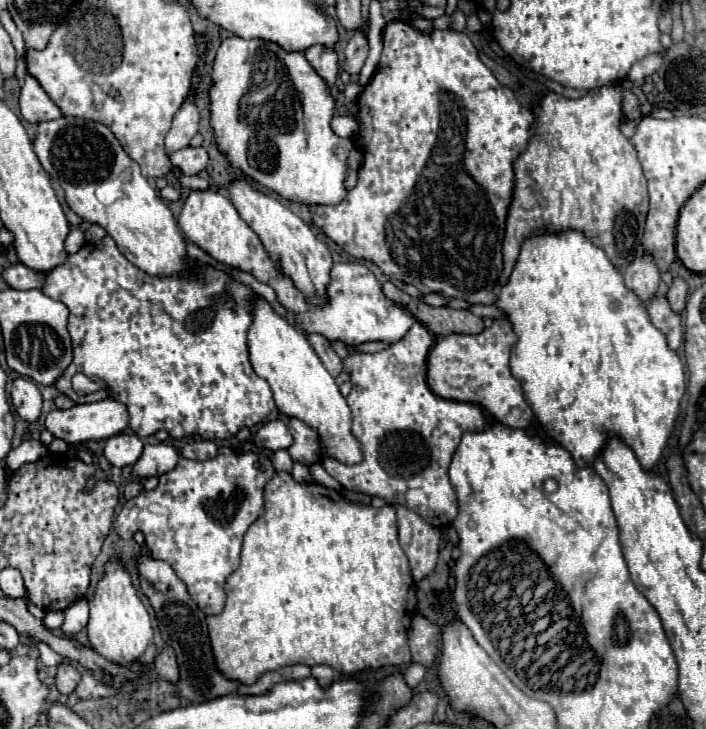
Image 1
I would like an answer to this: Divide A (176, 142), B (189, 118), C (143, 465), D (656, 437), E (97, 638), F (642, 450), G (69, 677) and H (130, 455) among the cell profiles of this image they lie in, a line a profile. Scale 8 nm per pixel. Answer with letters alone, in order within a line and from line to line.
A B
C
D F
E
G
H

